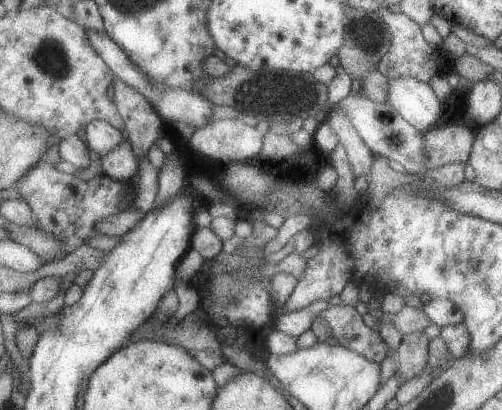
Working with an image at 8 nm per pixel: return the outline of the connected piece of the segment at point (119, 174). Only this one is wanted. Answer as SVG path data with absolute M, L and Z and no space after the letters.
M129 141L105 154L101 165L104 173L119 182L131 182L133 176L140 172L139 160L135 158Z

